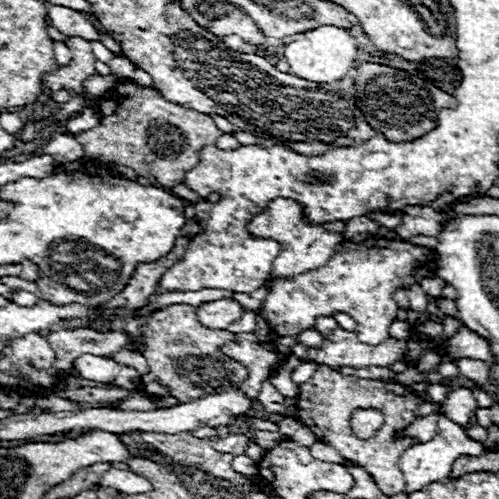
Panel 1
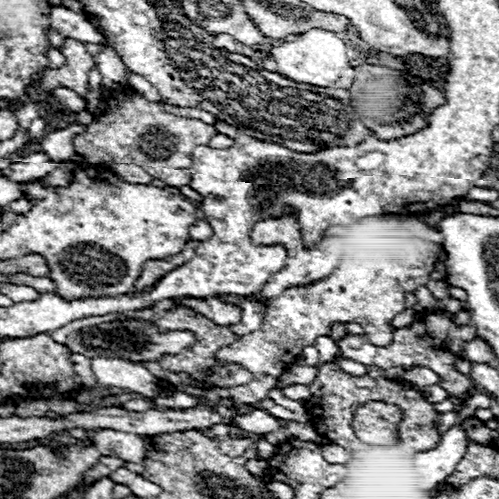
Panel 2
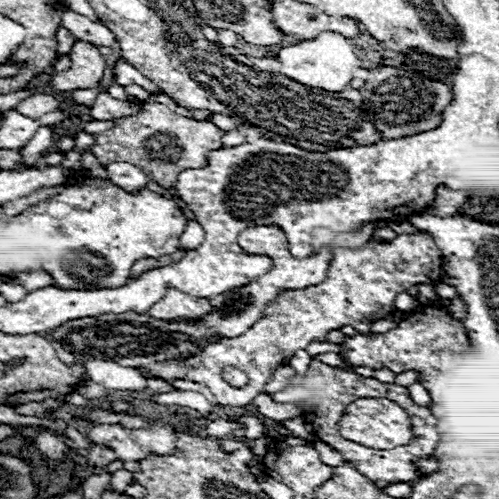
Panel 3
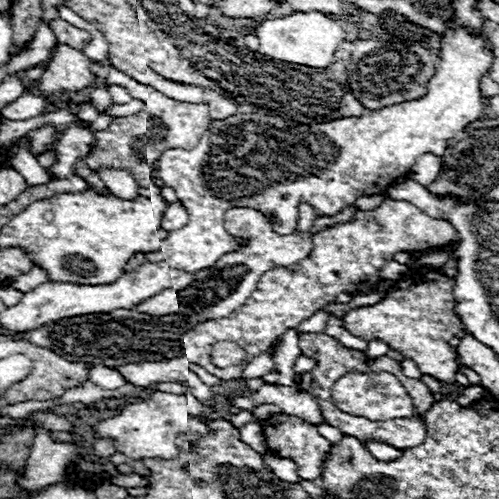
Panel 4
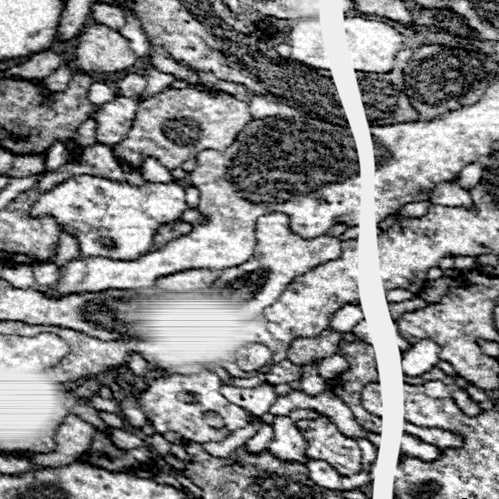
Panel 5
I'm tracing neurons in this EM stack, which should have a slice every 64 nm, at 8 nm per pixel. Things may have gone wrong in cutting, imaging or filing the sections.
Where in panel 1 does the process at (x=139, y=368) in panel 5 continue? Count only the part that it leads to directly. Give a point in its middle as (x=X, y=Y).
(x=99, y=369)

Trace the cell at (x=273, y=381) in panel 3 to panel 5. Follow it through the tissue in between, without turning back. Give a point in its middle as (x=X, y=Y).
(x=286, y=372)

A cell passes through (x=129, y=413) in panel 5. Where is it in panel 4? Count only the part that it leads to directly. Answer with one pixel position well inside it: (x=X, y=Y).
(x=104, y=448)

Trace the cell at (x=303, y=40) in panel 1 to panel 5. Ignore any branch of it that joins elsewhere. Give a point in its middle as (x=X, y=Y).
(x=358, y=44)

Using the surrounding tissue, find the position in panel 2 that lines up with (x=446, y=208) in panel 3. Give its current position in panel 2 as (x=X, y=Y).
(x=454, y=208)

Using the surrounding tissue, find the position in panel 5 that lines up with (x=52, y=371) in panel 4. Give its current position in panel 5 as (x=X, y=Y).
(x=81, y=348)

